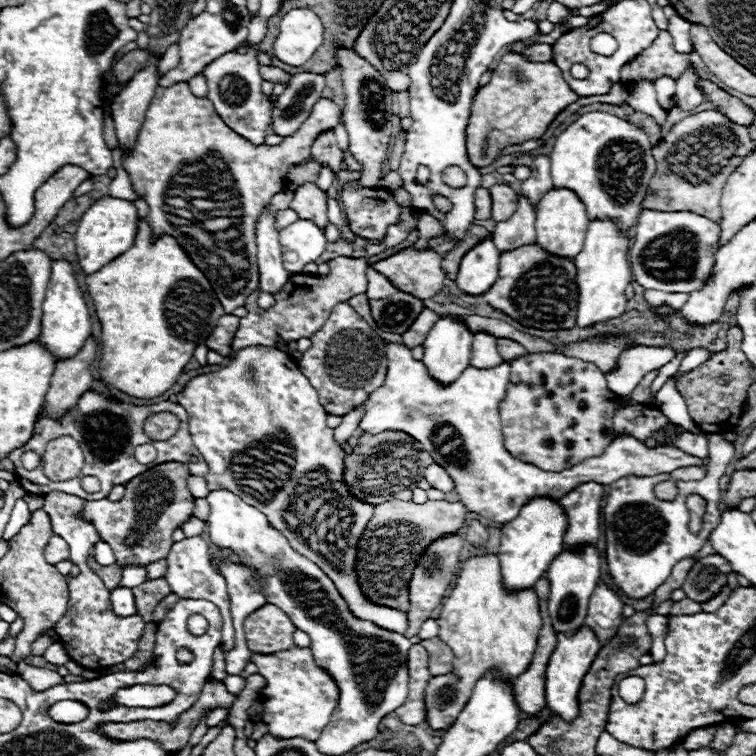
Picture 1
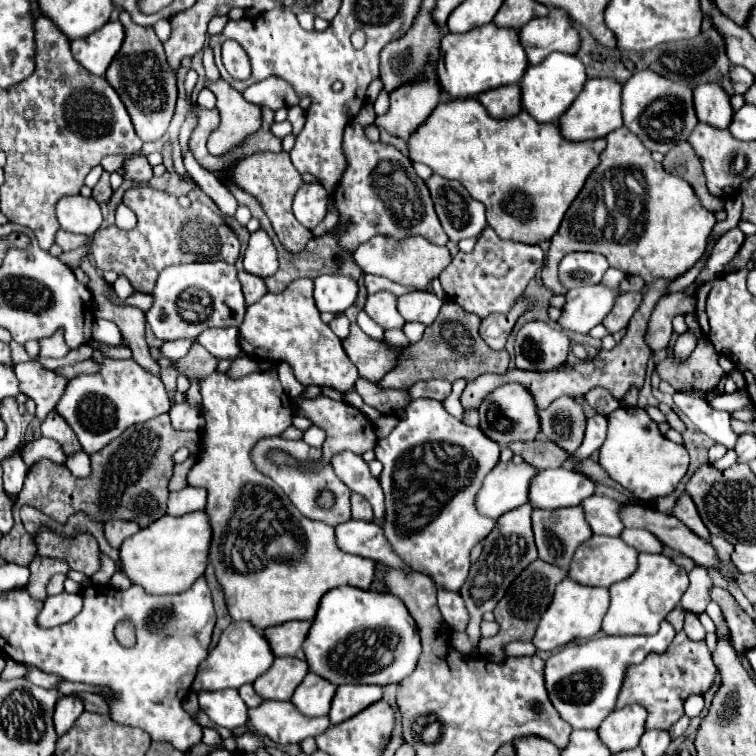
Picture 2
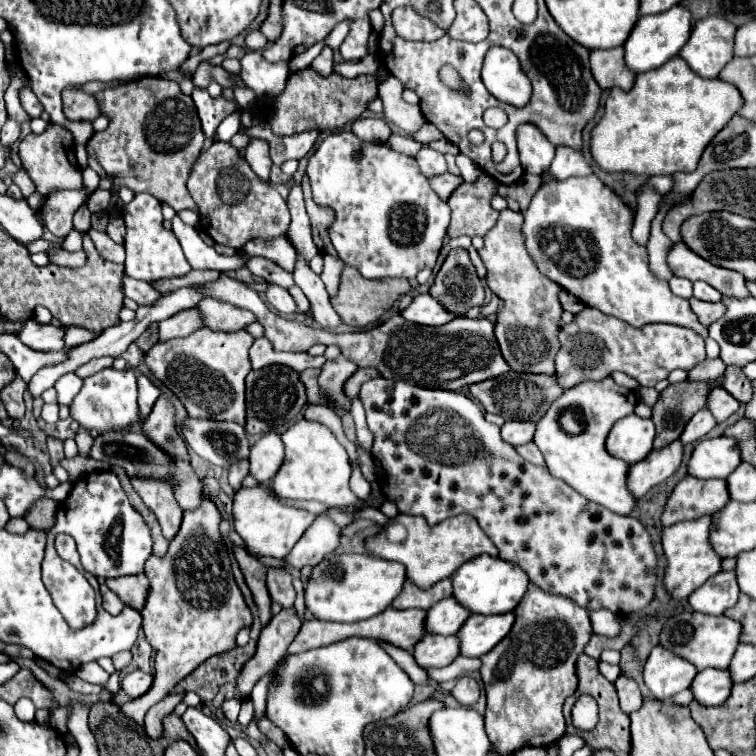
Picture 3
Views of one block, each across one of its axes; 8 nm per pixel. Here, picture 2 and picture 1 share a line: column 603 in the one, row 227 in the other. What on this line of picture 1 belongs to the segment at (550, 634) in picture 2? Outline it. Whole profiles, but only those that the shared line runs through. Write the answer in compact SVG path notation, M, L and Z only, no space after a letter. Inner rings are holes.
M590 220L584 246L580 254L574 258L576 262L576 282L580 286L580 302L578 302L578 326L588 326L600 320L616 318L626 310L624 288L632 282L632 270L628 262L632 238L628 234L620 234L614 220Z

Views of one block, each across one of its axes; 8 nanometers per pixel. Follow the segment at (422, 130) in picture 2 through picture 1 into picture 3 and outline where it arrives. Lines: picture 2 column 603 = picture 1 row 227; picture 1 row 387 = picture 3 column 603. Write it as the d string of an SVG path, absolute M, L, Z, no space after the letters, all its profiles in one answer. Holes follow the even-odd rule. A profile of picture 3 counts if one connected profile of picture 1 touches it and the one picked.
M674 56L668 60L668 64L664 64L664 68L636 76L630 92L622 92L620 88L610 90L604 106L604 116L590 132L590 154L594 162L610 174L624 172L636 176L668 176L674 172L692 172L698 166L706 144L728 124L740 106L742 96L732 84L718 78L704 80L696 76L684 60Z

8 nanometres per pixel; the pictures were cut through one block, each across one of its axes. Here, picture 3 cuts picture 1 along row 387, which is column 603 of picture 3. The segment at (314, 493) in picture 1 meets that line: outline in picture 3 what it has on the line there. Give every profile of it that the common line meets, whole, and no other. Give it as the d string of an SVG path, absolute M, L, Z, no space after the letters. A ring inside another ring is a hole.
M546 170L542 178L544 184L534 194L528 210L524 212L524 228L522 228L526 250L542 274L546 274L550 280L560 284L570 294L578 296L586 306L594 306L604 314L616 316L636 328L652 322L666 322L666 324L686 326L690 330L696 330L696 334L702 336L704 340L708 338L708 330L698 322L696 314L688 306L688 300L674 296L668 290L668 282L656 280L650 274L646 248L638 246L630 236L632 212L608 186L604 186L594 174L582 178L572 176L568 180L552 180L552 176L548 176ZM554 226L560 226L565 230L572 228L572 232L584 230L589 232L596 242L599 256L598 266L592 272L588 272L582 278L568 276L568 272L562 272L556 263L546 256L540 248L538 234L542 228Z

